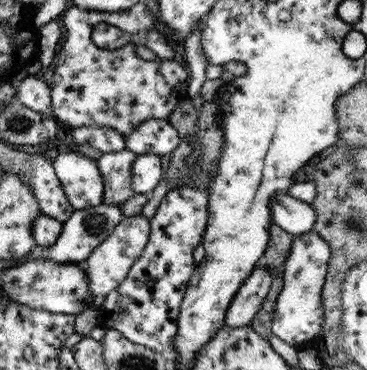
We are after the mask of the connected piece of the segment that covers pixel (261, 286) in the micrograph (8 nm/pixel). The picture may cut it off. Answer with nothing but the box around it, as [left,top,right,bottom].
[225,265,273,326]

